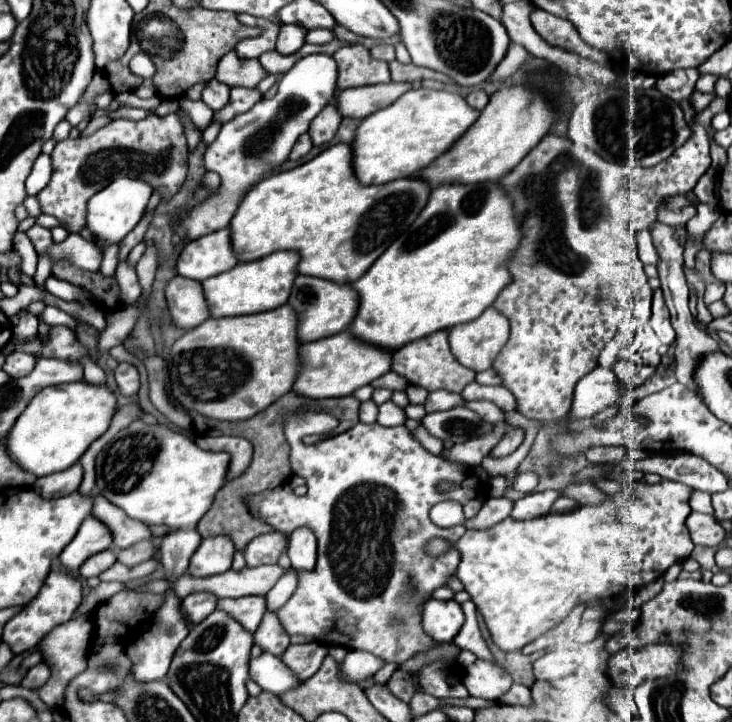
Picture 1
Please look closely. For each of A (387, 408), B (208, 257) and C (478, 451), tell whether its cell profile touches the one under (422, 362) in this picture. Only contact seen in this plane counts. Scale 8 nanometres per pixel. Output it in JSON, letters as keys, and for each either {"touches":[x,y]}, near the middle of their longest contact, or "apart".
{"A":"apart","B":"apart","C":"apart"}

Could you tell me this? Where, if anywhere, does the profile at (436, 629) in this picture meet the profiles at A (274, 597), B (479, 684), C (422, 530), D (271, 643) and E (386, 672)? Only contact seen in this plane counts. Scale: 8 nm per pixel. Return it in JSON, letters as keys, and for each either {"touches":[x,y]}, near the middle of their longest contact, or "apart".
{"A":"apart","B":"apart","C":{"touches":[422,624]},"D":"apart","E":"apart"}

